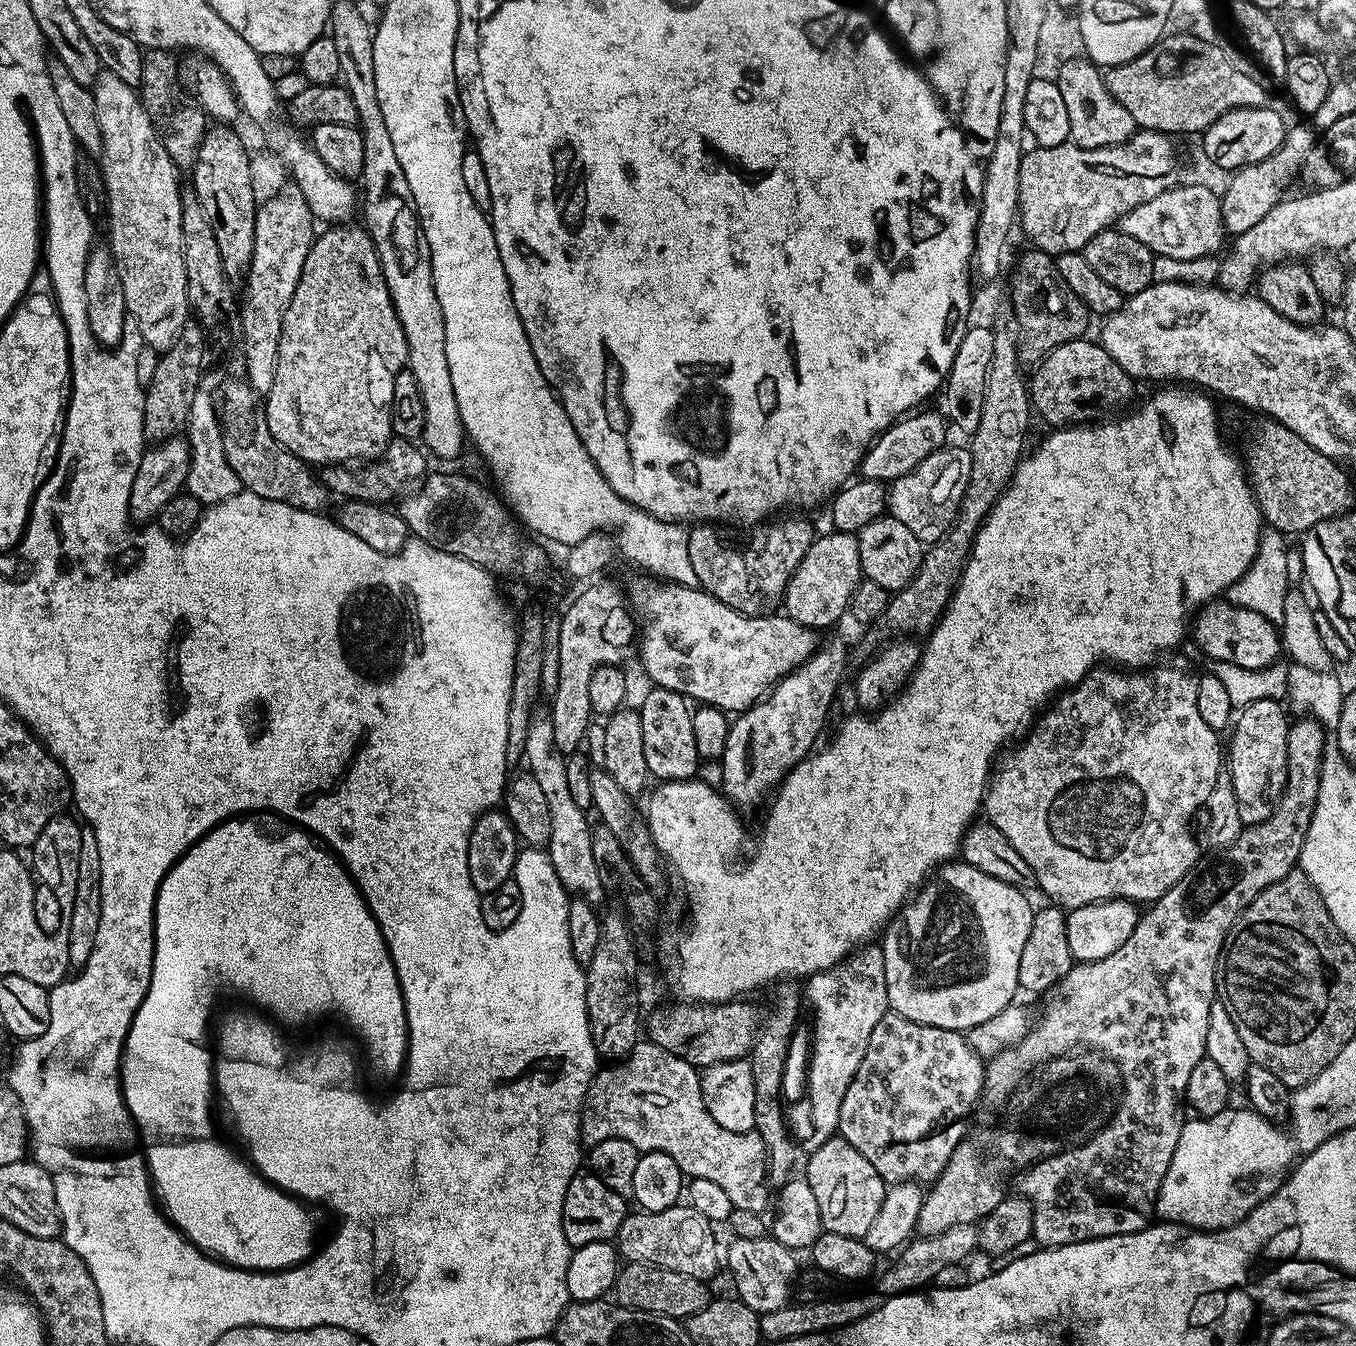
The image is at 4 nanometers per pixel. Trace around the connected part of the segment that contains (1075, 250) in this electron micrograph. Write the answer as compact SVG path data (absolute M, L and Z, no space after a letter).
M1144 138L1127 152L1091 152L1081 144L1069 142L1053 148L1033 147L1020 163L1016 216L1024 234L1023 243L1033 252L1041 252L1058 262L1079 260L1102 234L1131 223L1151 204L1165 199L1172 184L1174 164L1169 149L1159 139Z

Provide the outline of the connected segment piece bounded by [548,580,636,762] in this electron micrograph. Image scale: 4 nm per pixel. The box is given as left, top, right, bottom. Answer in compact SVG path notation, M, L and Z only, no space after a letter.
M604 580L604 582L600 582L596 584L596 582L591 583L585 593L584 597L581 597L580 601L577 601L576 605L573 605L573 608L571 608L568 611L563 611L562 622L560 624L560 630L558 632L558 682L555 681L554 687L556 689L555 692L555 700L554 700L554 713L548 717L548 724L551 724L552 726L552 736L550 736L552 743L555 746L555 749L558 750L560 757L564 759L566 762L573 760L576 757L576 751L580 748L580 745L585 743L586 735L584 736L584 731L587 730L589 724L590 724L590 718L592 718L592 704L590 700L590 692L589 692L589 686L591 682L591 678L593 676L593 673L596 669L602 667L603 665L625 665L625 661L629 658L629 660L633 657L633 654L635 653L636 646L633 640L635 639L635 632L636 628L633 623L626 624L628 620L628 616L630 614L628 605L627 605L627 599L624 594L618 590L616 586L614 586L611 581Z

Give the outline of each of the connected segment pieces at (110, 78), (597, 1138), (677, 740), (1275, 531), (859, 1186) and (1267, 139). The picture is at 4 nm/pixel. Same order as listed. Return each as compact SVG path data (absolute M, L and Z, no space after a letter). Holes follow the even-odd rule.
M102 70L91 89L94 94L94 106L98 106L98 122L102 125L104 192L108 195L108 232L112 235L112 256L122 278L122 294L126 294L128 314L131 323L140 332L141 341L163 354L176 345L182 330L190 322L182 234L181 173L170 154L166 154L166 146L162 146L162 138L154 130L150 114L146 114L146 106L142 106L140 93L133 85L126 83L117 72Z
M647 1042L641 1043L630 1054L630 1062L616 1072L597 1075L580 1103L580 1115L576 1118L576 1146L581 1153L590 1154L611 1140L632 1140L641 1153L666 1150L674 1154L685 1177L692 1180L715 1182L732 1198L739 1209L763 1213L772 1198L767 1178L767 1139L757 1132L736 1132L722 1127L702 1101L700 1081L693 1065Z
M657 691L642 707L645 732L645 750L651 775L665 780L668 786L692 786L701 775L698 754L697 717L688 709L689 701L672 692Z
M1263 523L1257 535L1257 546L1253 549L1253 557L1248 567L1231 583L1230 594L1238 602L1250 606L1250 610L1258 610L1262 618L1272 627L1277 641L1288 639L1286 630L1286 590L1290 583L1288 571L1292 568L1293 533L1282 530L1277 524Z
M844 1131L829 1132L824 1139L802 1160L802 1177L814 1190L823 1227L828 1232L871 1233L882 1207L885 1174Z
M1259 101L1230 103L1211 119L1202 130L1202 156L1209 165L1217 164L1220 168L1243 170L1260 164L1266 154L1279 147L1280 124L1274 113L1260 106ZM1212 163L1212 164L1211 164Z

